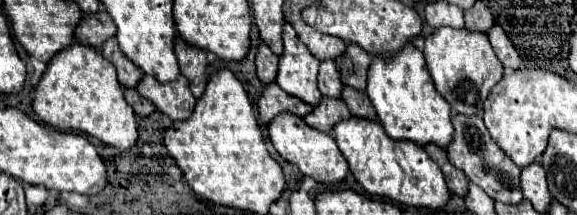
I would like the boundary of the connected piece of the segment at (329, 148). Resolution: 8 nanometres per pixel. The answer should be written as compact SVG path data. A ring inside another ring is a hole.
M282 113L278 115L270 125L268 125L270 141L274 149L292 165L300 169L302 175L312 177L318 183L342 183L348 175L348 163L344 161L344 155L340 153L336 141L332 135L310 129L304 119L294 117L292 113Z

